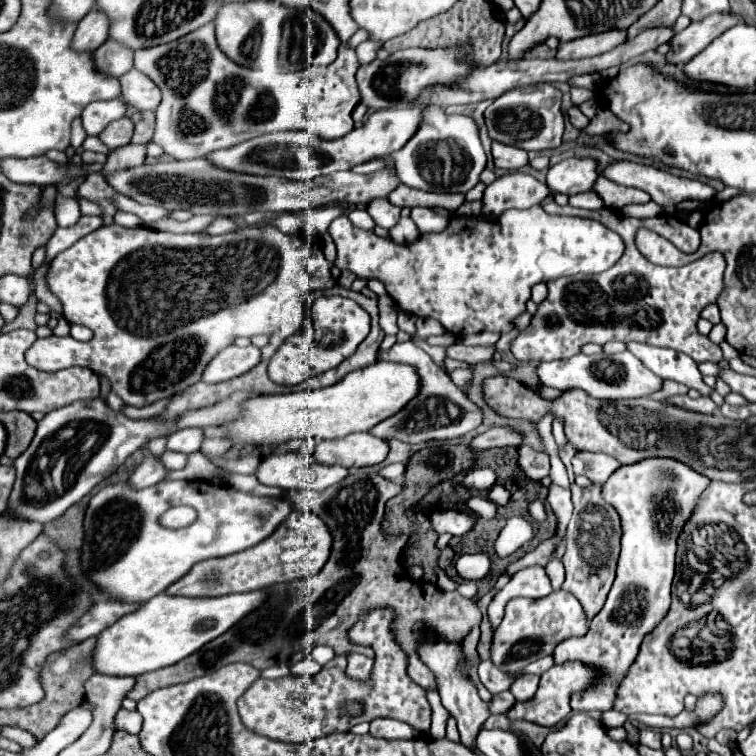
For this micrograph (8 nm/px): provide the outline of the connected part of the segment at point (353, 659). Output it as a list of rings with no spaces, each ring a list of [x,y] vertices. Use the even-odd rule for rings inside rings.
[[[348,654],[348,668],[346,668],[346,672],[352,678],[364,680],[370,674],[372,664],[374,664],[374,660],[368,658],[368,656],[364,656],[364,654]]]

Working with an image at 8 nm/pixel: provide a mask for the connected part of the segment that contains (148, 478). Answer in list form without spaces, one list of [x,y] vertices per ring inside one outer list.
[[[146,456],[144,462],[134,470],[134,474],[130,476],[130,484],[134,488],[146,488],[146,486],[154,486],[160,480],[164,480],[168,474],[168,468],[162,464],[160,458],[156,456]]]

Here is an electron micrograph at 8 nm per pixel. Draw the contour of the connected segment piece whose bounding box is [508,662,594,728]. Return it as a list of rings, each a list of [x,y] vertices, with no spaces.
[[[566,662],[566,666],[552,666],[548,672],[542,674],[538,694],[530,702],[516,702],[516,706],[508,712],[508,716],[530,720],[534,724],[552,728],[568,716],[568,712],[570,712],[570,704],[568,704],[570,694],[586,690],[586,686],[590,686],[590,682],[594,682],[594,670],[590,670],[590,666],[582,666],[580,662]]]

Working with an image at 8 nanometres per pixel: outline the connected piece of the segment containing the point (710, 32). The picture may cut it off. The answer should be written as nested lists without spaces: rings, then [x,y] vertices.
[[[734,12],[710,14],[700,22],[692,22],[688,28],[678,32],[678,36],[670,40],[672,52],[666,54],[668,62],[690,62],[696,54],[702,52],[702,48],[706,48],[714,38],[718,38],[722,32],[736,26],[738,22],[740,16]]]

